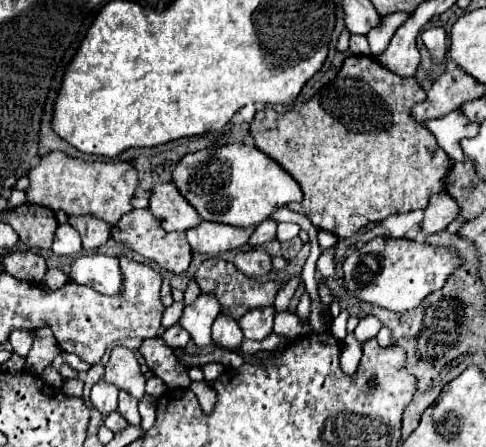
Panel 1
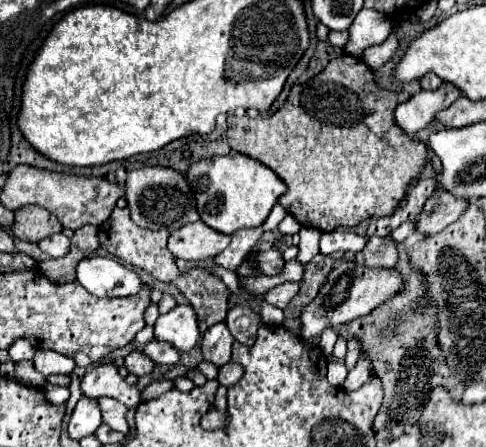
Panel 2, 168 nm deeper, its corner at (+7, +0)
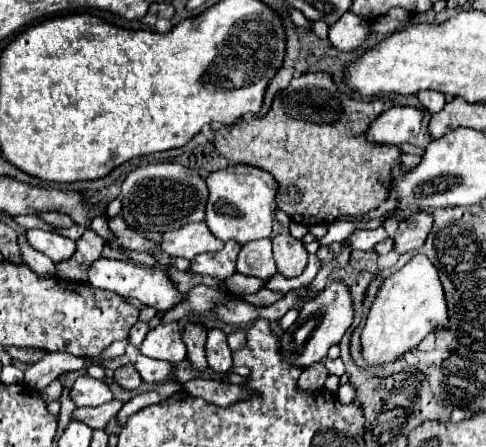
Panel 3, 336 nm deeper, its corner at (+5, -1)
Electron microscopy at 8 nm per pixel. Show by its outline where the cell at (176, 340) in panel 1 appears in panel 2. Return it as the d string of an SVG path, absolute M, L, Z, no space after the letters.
M150 341L144 347L144 355L148 355L158 365L176 365L180 359L180 351L172 349L172 345L164 345L164 341Z

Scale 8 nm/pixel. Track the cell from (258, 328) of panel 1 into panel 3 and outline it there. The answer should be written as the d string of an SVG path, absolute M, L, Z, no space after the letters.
M234 330L228 334L228 346L230 350L240 350L246 344L246 332L244 330Z

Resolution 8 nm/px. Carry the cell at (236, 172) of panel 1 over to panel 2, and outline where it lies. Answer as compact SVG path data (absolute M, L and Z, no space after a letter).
M242 153L230 155L214 155L210 159L202 159L190 165L186 179L190 187L194 187L196 209L200 219L220 231L232 235L238 229L250 229L264 223L270 209L276 205L278 197L286 193L284 181L266 165L258 163L256 159L244 157Z

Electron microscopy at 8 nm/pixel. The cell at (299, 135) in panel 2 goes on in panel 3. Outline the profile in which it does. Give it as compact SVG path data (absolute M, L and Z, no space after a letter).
M314 72L314 74L300 74L296 78L292 78L292 82L288 84L286 90L282 90L280 94L274 96L272 100L272 106L268 110L266 116L262 118L252 118L252 120L246 120L246 122L240 122L238 126L222 126L216 136L214 136L214 150L224 156L230 164L248 164L248 166L256 166L256 168L262 168L266 172L270 172L274 176L274 180L278 182L278 200L276 200L276 206L278 210L286 212L294 222L300 222L304 226L312 226L312 224L330 224L334 222L336 218L358 218L374 208L378 208L386 198L388 198L388 182L390 182L390 172L394 166L400 164L400 150L396 146L390 146L390 148L382 148L382 146L374 146L374 144L368 144L366 138L364 138L364 132L368 128L368 124L386 108L390 108L392 102L390 100L372 100L372 102L364 102L364 100L352 100L348 94L340 94L340 90L334 86L330 74L326 72Z

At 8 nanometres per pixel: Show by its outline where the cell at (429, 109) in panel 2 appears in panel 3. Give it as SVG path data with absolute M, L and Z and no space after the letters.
M394 106L382 112L366 130L366 140L376 144L400 146L420 132L422 110L410 106Z

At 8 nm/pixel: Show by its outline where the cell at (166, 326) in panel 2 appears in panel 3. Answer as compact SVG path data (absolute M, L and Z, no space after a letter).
M176 322L164 324L164 326L160 324L154 330L150 330L140 346L140 352L148 358L166 360L172 366L182 362L186 358L186 346L182 342L182 334Z

